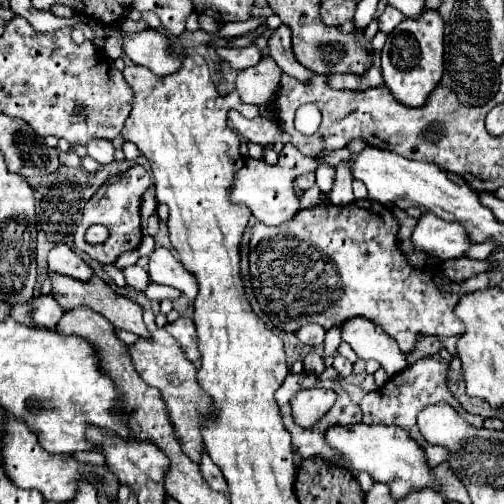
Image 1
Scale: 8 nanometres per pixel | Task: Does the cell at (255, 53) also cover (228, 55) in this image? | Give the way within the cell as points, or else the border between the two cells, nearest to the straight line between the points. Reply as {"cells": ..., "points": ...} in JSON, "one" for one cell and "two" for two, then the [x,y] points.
{"cells":"one","points":[[240,60]]}

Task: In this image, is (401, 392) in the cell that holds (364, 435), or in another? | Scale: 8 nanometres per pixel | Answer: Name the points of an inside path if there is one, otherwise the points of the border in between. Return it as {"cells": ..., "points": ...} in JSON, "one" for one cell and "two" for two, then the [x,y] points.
{"cells":"two","points":[[363,423],[404,428],[424,452],[427,464],[431,467]]}

